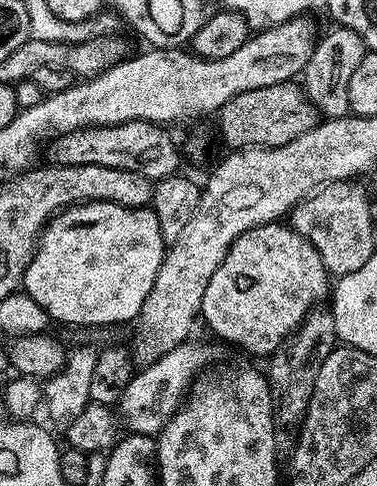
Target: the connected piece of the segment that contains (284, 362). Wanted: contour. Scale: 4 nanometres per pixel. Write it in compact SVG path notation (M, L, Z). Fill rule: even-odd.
M317 305L267 360L266 374L268 388L272 390L274 441L277 452L288 453L295 447L300 427L308 412L310 397L314 393L314 381L318 381L318 373L322 369L322 361L330 357L330 353L337 345L332 312L327 306Z

